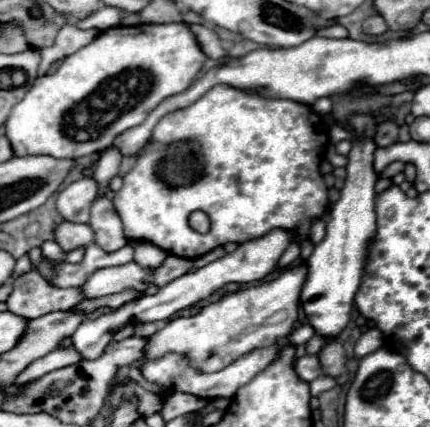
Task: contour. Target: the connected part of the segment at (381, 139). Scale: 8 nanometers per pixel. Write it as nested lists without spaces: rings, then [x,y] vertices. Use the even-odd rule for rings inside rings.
[[[386,121],[380,127],[376,127],[374,143],[376,147],[388,147],[396,141],[396,135],[398,135],[398,125],[394,121]]]

